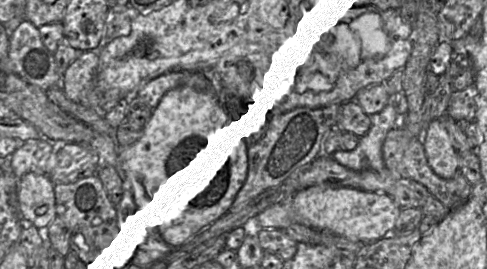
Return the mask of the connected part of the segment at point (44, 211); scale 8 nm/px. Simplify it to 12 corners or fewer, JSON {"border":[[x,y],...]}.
{"border":[[47,175],[17,179],[24,223],[47,230],[57,217]]}

